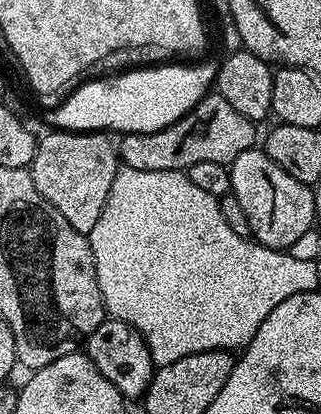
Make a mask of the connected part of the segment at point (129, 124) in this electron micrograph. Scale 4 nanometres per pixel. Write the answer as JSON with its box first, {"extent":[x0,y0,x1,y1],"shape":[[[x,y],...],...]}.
{"extent":[48,63,219,133],"shape":[[[164,63],[138,67],[78,85],[48,115],[53,128],[63,132],[153,133],[176,122],[208,95],[215,84],[219,64],[198,65]]]}

